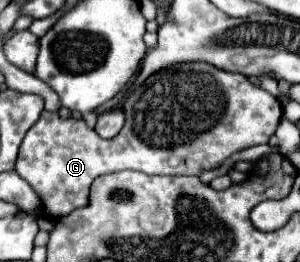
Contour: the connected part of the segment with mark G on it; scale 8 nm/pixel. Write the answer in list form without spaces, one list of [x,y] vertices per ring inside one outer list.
[[[193,62],[193,64],[177,64],[173,68],[161,70],[145,84],[141,84],[123,104],[125,106],[125,126],[119,136],[111,140],[99,138],[99,134],[87,128],[83,118],[61,118],[57,112],[43,112],[37,124],[29,128],[25,134],[19,158],[17,158],[17,174],[27,180],[33,190],[37,190],[43,208],[53,218],[67,216],[75,208],[87,204],[89,186],[101,174],[113,174],[121,170],[139,170],[145,174],[189,174],[199,176],[203,170],[213,170],[223,164],[231,154],[241,152],[249,146],[257,146],[261,142],[269,142],[277,122],[283,114],[281,104],[263,88],[257,88],[249,82],[247,76],[223,72],[215,66]]]

